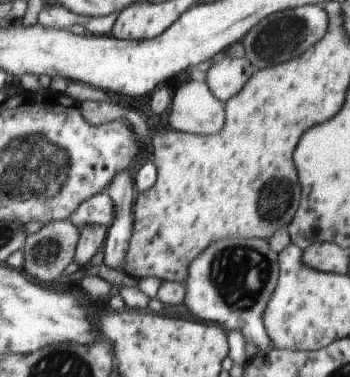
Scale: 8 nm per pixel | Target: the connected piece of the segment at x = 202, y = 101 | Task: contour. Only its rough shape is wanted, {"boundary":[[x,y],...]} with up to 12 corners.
{"boundary":[[205,81],[172,86],[173,130],[218,133],[225,104]]}

